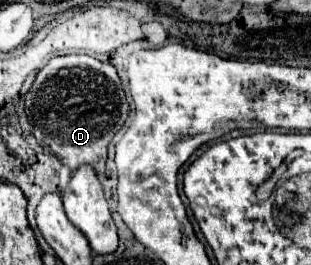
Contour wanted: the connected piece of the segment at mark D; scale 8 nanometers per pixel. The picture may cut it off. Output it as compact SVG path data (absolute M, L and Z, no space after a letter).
M90 55L52 57L38 71L30 91L24 95L24 105L40 147L54 153L72 171L88 163L96 173L104 173L108 143L122 129L130 113L116 69Z

